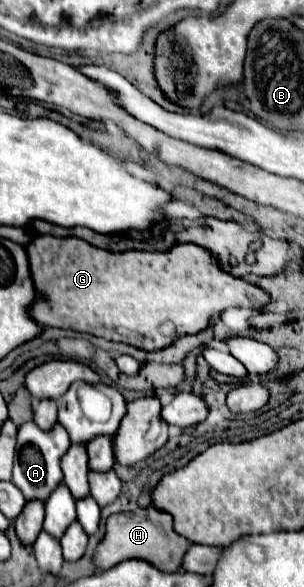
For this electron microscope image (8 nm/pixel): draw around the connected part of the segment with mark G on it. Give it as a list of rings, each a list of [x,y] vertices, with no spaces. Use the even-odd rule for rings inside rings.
[[[38,235],[28,243],[26,253],[34,289],[38,293],[34,305],[30,307],[30,317],[38,325],[74,329],[80,333],[104,337],[108,341],[128,343],[146,351],[162,349],[176,337],[200,333],[202,329],[208,327],[208,317],[212,317],[212,313],[222,313],[230,307],[260,309],[270,301],[268,293],[264,293],[260,287],[224,273],[216,265],[212,253],[196,245],[174,245],[164,253],[150,253],[150,251],[112,253],[88,245],[78,237],[58,239],[52,235]],[[166,325],[174,327],[174,335],[164,335]]]

